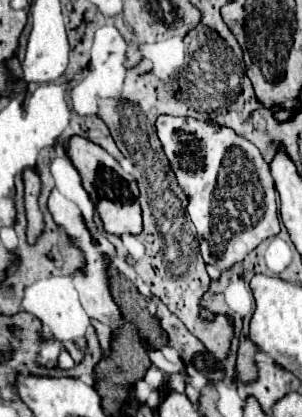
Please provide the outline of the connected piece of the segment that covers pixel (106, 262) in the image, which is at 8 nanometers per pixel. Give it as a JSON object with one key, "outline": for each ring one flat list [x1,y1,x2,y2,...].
{"outline":[[57,189,51,191,49,211,51,211,55,223,57,223,57,225,71,237,71,241,85,253,87,267,81,269,81,271,77,271,77,273,73,275,73,285,75,285,79,297,81,297,83,309,89,313,91,319,97,319,97,321,109,325,111,329,121,327,121,325,125,323,125,321,123,321,123,313,121,313,119,305,115,303,115,299,113,299,113,295,111,295,111,289,109,289,109,273,107,273,109,267,113,265,115,257,117,257,115,245,113,245,111,241,107,241,105,233,101,233,93,221,87,221,87,219,81,215,79,207,77,207,73,201,69,201,67,197,63,197]]}

